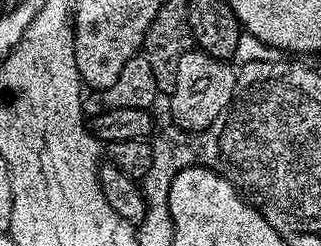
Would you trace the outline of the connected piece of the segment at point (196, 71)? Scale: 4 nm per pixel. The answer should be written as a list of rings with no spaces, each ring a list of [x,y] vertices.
[[[196,49],[183,53],[179,60],[179,73],[175,73],[175,89],[168,96],[169,107],[173,110],[172,122],[176,126],[190,133],[203,133],[225,114],[237,84],[237,71],[229,66],[226,60]]]

